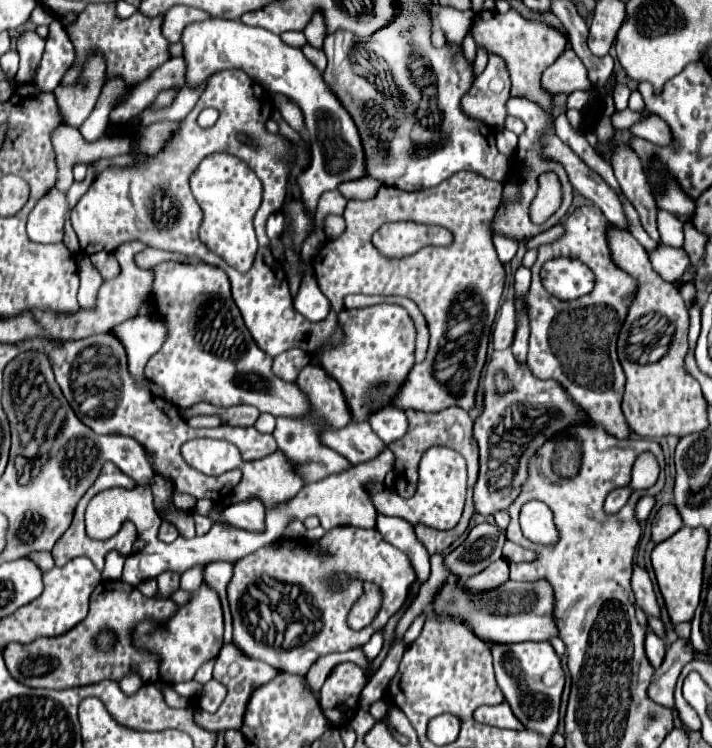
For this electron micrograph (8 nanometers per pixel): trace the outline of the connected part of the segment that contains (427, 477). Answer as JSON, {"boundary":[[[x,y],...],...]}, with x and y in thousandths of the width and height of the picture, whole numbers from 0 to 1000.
{"boundary":[[[600,602],[590,615],[590,643],[580,666],[563,666],[552,650],[544,650],[538,644],[518,644],[515,652],[521,652],[521,668],[532,687],[566,693],[580,703],[594,701],[614,709],[631,709],[645,698],[650,684],[656,626],[650,610],[636,602]]]}

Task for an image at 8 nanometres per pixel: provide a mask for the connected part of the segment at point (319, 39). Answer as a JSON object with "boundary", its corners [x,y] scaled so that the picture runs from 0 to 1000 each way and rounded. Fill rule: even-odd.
{"boundary":[[[442,21],[434,35],[428,37],[428,48],[431,48],[431,56],[440,61],[440,64],[454,64],[454,53],[456,53],[456,35],[454,35],[454,24],[451,21]]]}

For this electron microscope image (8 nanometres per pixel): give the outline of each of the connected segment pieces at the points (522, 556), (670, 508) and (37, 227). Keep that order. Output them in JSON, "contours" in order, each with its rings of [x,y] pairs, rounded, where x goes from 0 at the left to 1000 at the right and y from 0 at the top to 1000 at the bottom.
{"contours":[[[[712,722],[706,730],[706,746],[712,751],[746,751],[754,746],[754,742],[751,738],[732,733],[732,730]]],[[[937,674],[937,676],[931,676],[926,684],[923,684],[923,690],[920,690],[920,698],[917,698],[917,717],[914,717],[914,722],[920,725],[920,727],[926,727],[926,725],[931,725],[931,722],[937,722],[942,714],[948,714],[951,709],[956,709],[959,706],[959,698],[956,698],[956,690],[954,690],[954,684],[948,682],[948,676],[945,674]]],[[[103,246],[94,259],[74,254],[60,262],[38,290],[38,316],[55,326],[88,324],[94,283],[105,278],[111,262],[117,262],[119,246]]]]}

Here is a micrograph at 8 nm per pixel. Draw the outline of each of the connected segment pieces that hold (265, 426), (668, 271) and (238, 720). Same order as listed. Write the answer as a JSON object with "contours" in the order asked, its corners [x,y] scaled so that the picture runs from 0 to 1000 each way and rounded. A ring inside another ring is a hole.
{"contours":[[[[367,553],[364,561],[358,564],[358,572],[369,580],[381,580],[386,575],[386,559],[381,553]]],[[[926,326],[912,340],[912,348],[920,364],[937,377],[948,377],[968,356],[968,342],[959,337],[959,332],[945,332],[934,326]]],[[[324,858],[324,861],[316,861],[316,864],[310,866],[308,877],[305,877],[305,885],[302,885],[302,893],[299,893],[299,906],[322,920],[319,933],[316,933],[316,939],[310,941],[310,947],[308,947],[302,955],[285,955],[285,952],[271,949],[274,965],[277,965],[279,971],[285,971],[288,976],[299,976],[299,979],[322,976],[322,973],[336,976],[336,968],[341,968],[341,949],[347,947],[347,936],[353,933],[353,925],[355,925],[364,914],[375,914],[375,909],[383,909],[389,901],[392,901],[389,893],[383,893],[383,890],[378,890],[378,888],[369,888],[369,885],[364,885],[364,882],[347,880],[344,874],[338,874],[327,858]]]]}

